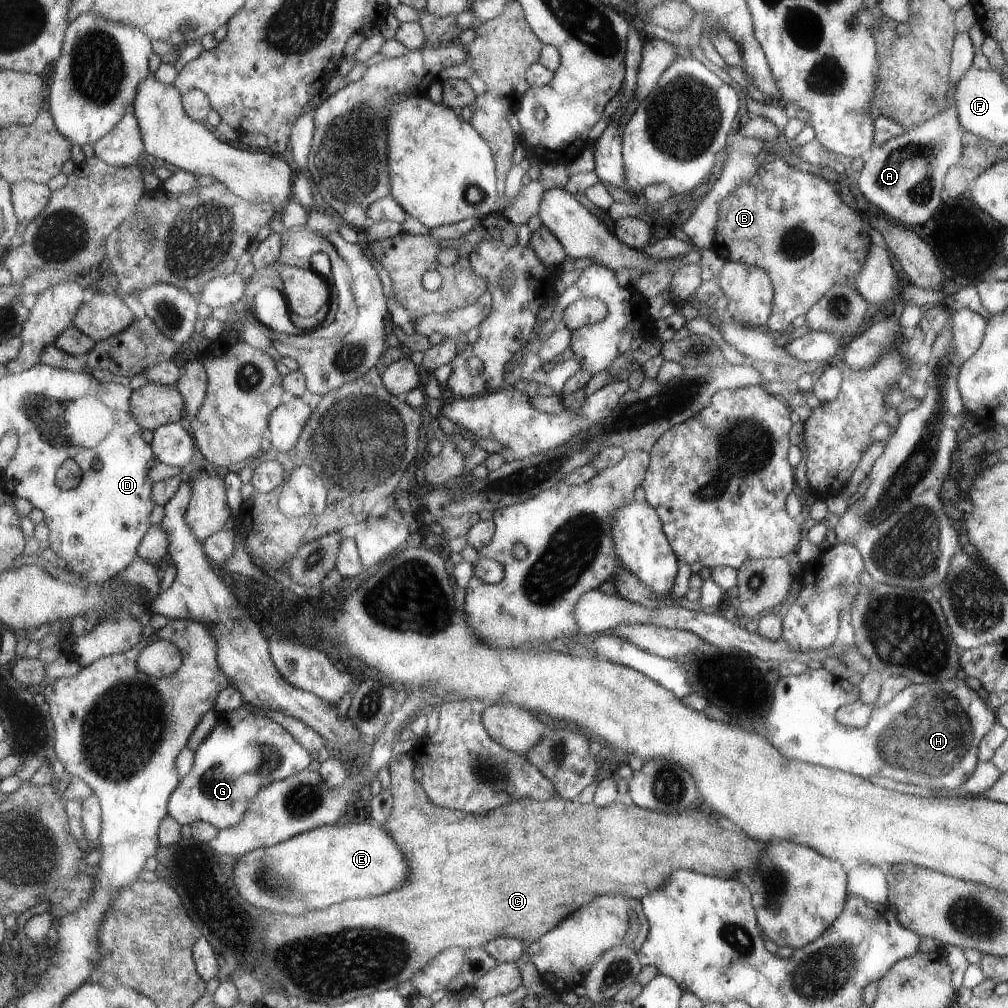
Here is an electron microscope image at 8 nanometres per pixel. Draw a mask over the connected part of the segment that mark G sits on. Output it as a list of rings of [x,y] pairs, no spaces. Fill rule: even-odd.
[[[243,705],[235,707],[232,711],[218,713],[217,724],[196,750],[193,768],[182,778],[182,782],[171,795],[168,815],[187,826],[195,822],[205,822],[220,829],[237,827],[263,787],[269,787],[270,784],[305,771],[311,762],[311,751],[295,738],[294,733],[270,716]]]

